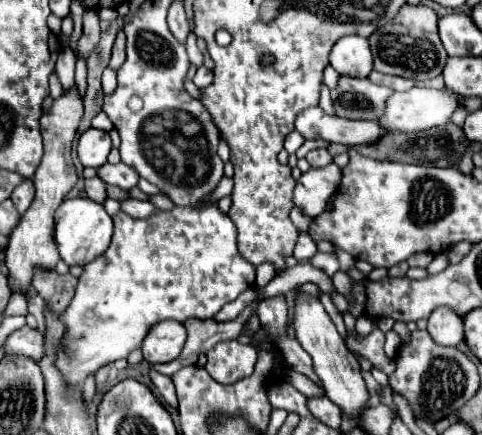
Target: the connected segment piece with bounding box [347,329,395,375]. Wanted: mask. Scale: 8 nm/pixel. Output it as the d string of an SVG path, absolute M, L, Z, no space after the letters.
M373 329L373 333L367 337L361 335L347 337L347 347L351 351L365 355L377 369L381 369L385 375L391 375L395 371L395 361L385 355L383 345L385 345L385 333L381 329Z

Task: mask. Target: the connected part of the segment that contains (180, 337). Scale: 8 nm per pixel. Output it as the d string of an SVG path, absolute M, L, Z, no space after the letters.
M159 321L153 325L153 329L145 335L145 341L141 345L143 357L149 363L165 363L173 361L183 345L185 345L187 333L185 327L177 321Z

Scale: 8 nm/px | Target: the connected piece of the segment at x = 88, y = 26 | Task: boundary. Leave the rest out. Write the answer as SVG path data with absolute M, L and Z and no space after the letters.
M87 9L83 15L83 35L79 39L79 53L87 57L91 49L99 43L99 17L93 9Z

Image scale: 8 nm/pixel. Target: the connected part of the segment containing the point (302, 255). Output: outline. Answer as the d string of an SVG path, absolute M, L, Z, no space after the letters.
M299 235L297 239L297 245L295 245L295 251L293 251L293 257L297 261L303 261L303 259L309 259L317 253L317 247L315 247L315 241L309 237L309 235Z

